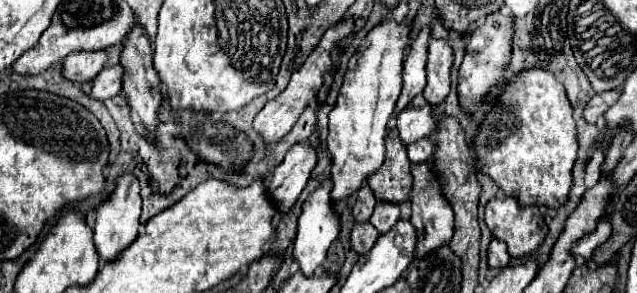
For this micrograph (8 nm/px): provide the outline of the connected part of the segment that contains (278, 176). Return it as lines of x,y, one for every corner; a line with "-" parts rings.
298,142
286,152
284,162
274,170
272,180
268,182
268,194
274,202
278,202
282,214
290,212
290,208
298,200
316,162
318,150
314,150
314,146
310,144
306,146
304,142

